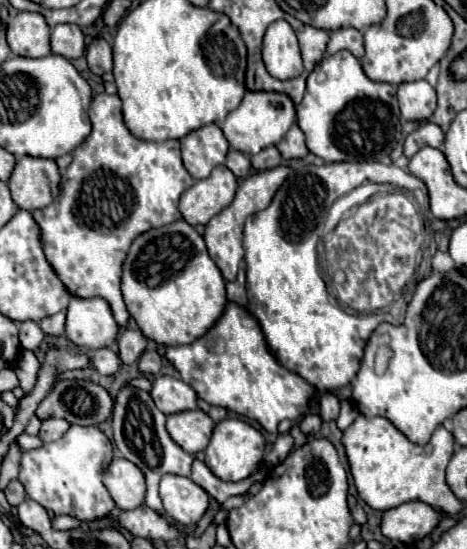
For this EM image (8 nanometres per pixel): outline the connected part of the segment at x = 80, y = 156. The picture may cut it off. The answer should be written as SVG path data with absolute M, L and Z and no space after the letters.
M99 93L91 101L89 119L93 123L91 135L73 151L73 161L65 171L63 189L55 203L35 209L33 217L41 227L41 239L45 255L69 293L77 297L103 297L109 301L115 321L125 327L129 311L121 295L121 267L133 239L147 229L155 229L181 219L179 197L193 185L193 177L187 173L179 153L179 141L141 141L129 133L121 115L121 99L117 95Z

